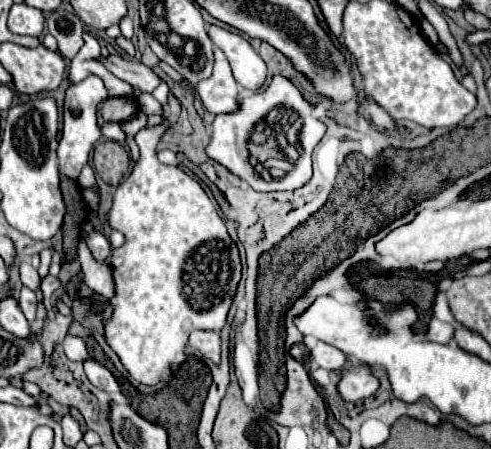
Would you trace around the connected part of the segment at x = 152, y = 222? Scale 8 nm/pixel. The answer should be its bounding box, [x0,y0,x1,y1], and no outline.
[105,94,241,386]

